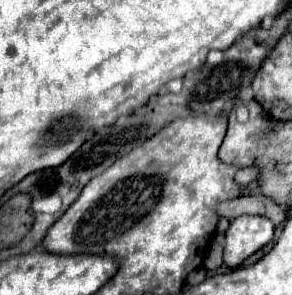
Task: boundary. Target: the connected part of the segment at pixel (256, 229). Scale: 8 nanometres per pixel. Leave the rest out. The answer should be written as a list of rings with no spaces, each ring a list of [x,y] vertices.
[[[243,215],[231,221],[225,233],[223,261],[229,269],[239,267],[249,255],[259,251],[273,239],[275,225],[267,217]]]

